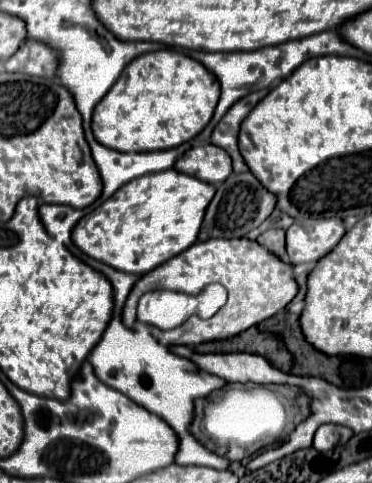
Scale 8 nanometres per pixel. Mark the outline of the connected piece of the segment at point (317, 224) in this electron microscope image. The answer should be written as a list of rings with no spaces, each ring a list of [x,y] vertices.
[[[308,219],[286,229],[286,253],[290,263],[310,263],[322,259],[346,233],[340,219]]]

